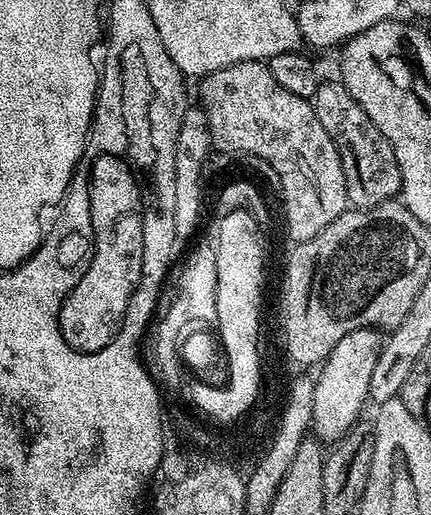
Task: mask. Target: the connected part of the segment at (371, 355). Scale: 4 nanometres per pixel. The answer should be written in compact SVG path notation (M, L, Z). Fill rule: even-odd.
M359 328L330 350L327 360L319 369L314 386L314 406L311 427L315 435L324 442L341 440L361 419L364 403L369 403L370 374L374 374L374 362L382 347L382 336L375 328Z

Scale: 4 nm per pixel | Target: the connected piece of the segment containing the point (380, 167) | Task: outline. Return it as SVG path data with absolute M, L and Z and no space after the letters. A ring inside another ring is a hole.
M325 79L311 101L314 114L318 114L318 122L322 122L322 130L330 134L340 155L349 205L353 209L373 208L387 200L397 199L400 194L398 158L394 158L394 150L390 142L386 142L382 130L370 122L370 114L354 102L354 94L350 94L339 79Z

